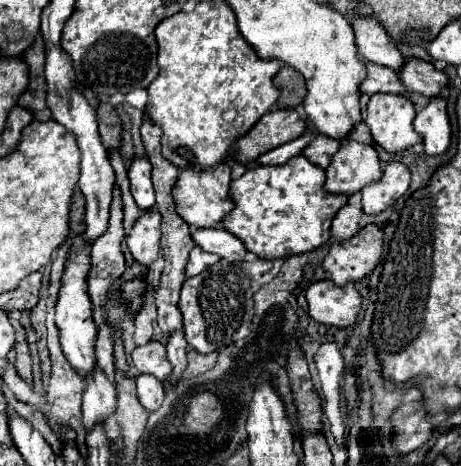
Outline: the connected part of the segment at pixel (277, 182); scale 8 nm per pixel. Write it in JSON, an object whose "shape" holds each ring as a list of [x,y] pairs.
{"shape":[[[308,128],[296,140],[286,142],[258,158],[260,164],[272,166],[250,166],[242,178],[232,182],[230,196],[236,206],[230,216],[222,220],[222,224],[260,258],[274,260],[316,250],[328,242],[332,218],[348,202],[348,196],[326,192],[324,170],[300,154],[312,142],[312,138],[314,134]]]}

